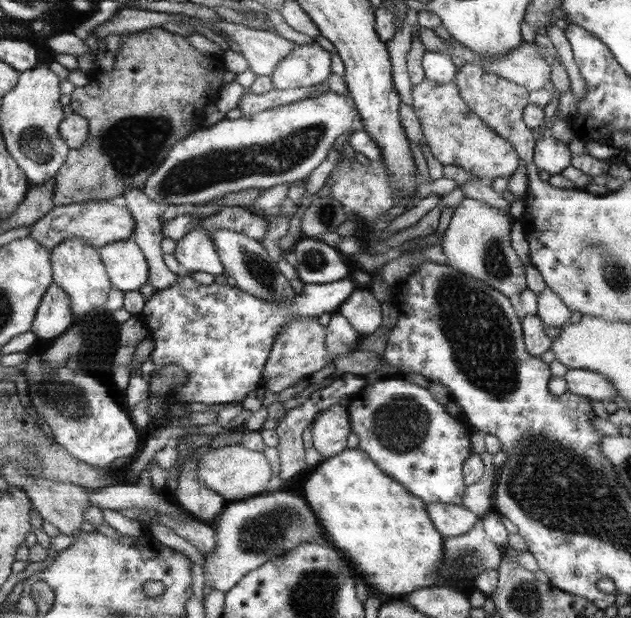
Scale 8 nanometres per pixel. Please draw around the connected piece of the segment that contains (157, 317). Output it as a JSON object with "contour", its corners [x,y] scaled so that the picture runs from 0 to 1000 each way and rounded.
{"contour":[[[300,445],[282,448],[282,455],[268,466],[249,469],[231,485],[228,502],[220,513],[235,531],[236,545],[246,550],[246,561],[238,581],[247,589],[246,600],[250,602],[257,592],[281,589],[290,592],[296,602],[296,617],[271,629],[265,644],[271,649],[288,652],[320,650],[322,654],[366,654],[390,644],[398,631],[407,631],[415,625],[417,599],[422,583],[426,579],[433,553],[439,550],[447,528],[461,516],[475,511],[498,511],[506,515],[512,506],[532,506],[544,489],[561,474],[572,461],[566,458],[558,445],[542,455],[515,460],[482,458],[482,471],[471,474],[452,490],[426,490],[417,482],[407,482],[401,476],[379,469],[379,464],[366,461],[319,461]]]}

